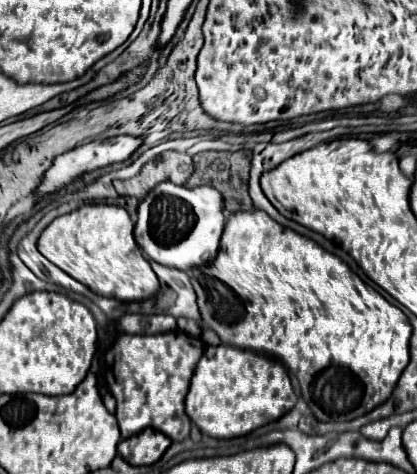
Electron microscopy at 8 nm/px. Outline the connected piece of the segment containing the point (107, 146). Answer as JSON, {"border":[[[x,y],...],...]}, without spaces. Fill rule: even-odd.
{"border":[[[115,136],[115,138],[109,138],[109,140],[97,140],[97,142],[83,144],[83,146],[79,146],[79,148],[73,148],[71,152],[65,152],[65,154],[61,154],[61,156],[57,156],[57,158],[53,160],[53,166],[45,172],[39,188],[35,190],[33,202],[37,204],[39,200],[43,200],[43,196],[57,192],[57,190],[63,188],[65,184],[71,184],[71,182],[73,182],[77,176],[81,176],[81,174],[87,174],[87,172],[93,172],[93,170],[97,170],[97,168],[105,168],[105,166],[109,166],[109,164],[127,160],[127,158],[137,150],[137,146],[139,146],[141,142],[143,142],[143,138]]]}

